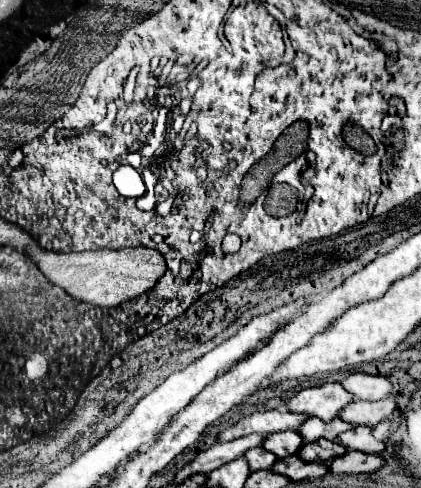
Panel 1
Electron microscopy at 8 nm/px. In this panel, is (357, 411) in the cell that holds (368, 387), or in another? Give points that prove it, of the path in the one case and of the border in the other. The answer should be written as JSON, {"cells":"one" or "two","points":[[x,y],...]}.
{"cells":"two","points":[[355,399],[365,401],[378,401],[383,400],[384,398],[387,398],[390,395]]}

